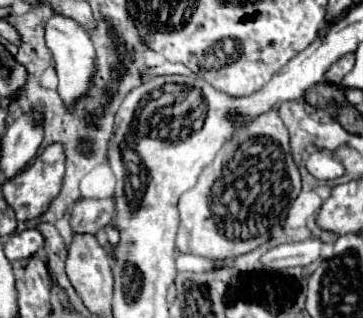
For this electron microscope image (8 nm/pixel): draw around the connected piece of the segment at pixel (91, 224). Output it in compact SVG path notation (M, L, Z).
M81 199L69 209L69 223L73 233L97 235L115 213L113 199Z

